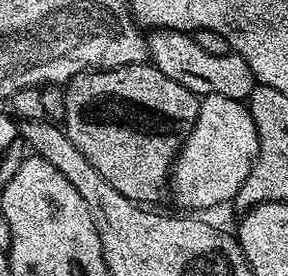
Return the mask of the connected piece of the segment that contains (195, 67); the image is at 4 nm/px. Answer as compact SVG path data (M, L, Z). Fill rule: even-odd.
M162 27L149 30L146 38L148 59L152 66L157 67L162 73L166 73L166 77L170 77L170 81L178 81L178 85L190 89L198 97L221 95L244 101L258 86L250 65L241 55L229 53L222 57L214 57L210 53L204 52L198 45L198 41L189 32L171 31Z

